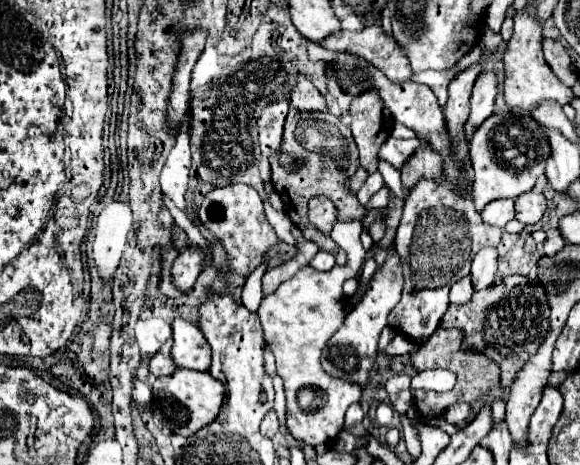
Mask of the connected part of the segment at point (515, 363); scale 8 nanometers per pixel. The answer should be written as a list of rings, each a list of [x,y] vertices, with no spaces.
[[[510,275],[486,291],[476,291],[468,303],[450,305],[448,313],[442,317],[442,327],[464,329],[464,341],[468,341],[472,349],[488,353],[488,357],[492,357],[492,361],[496,361],[502,371],[502,387],[510,387],[512,379],[516,379],[516,373],[524,367],[524,361],[528,361],[528,357],[536,353],[536,345],[540,345],[548,329],[548,303],[544,301],[544,289],[540,289],[540,283],[536,279],[530,281],[524,275]]]

